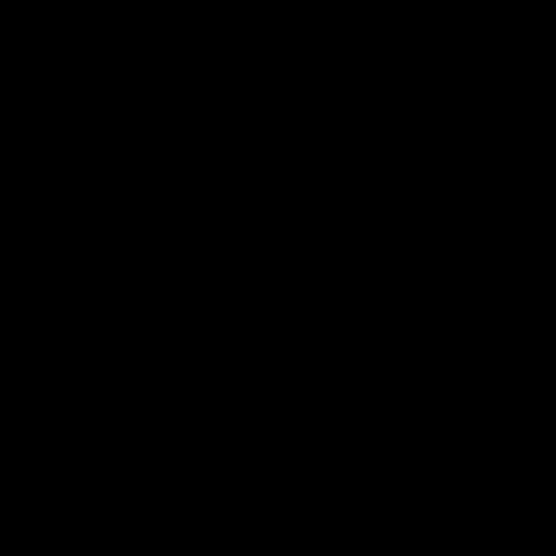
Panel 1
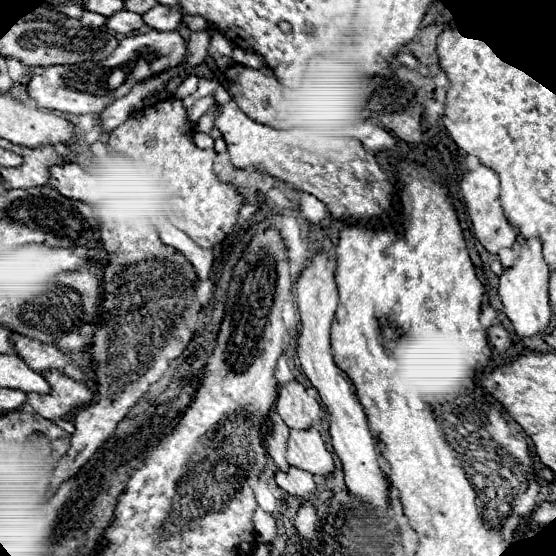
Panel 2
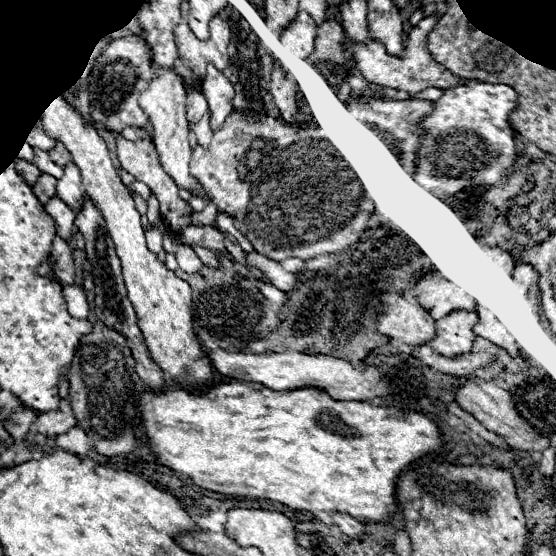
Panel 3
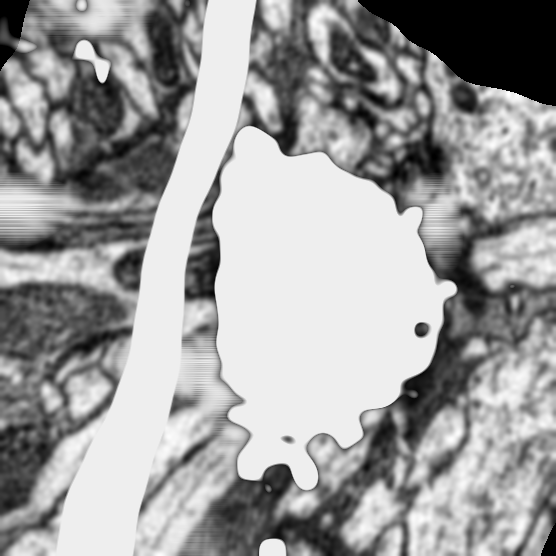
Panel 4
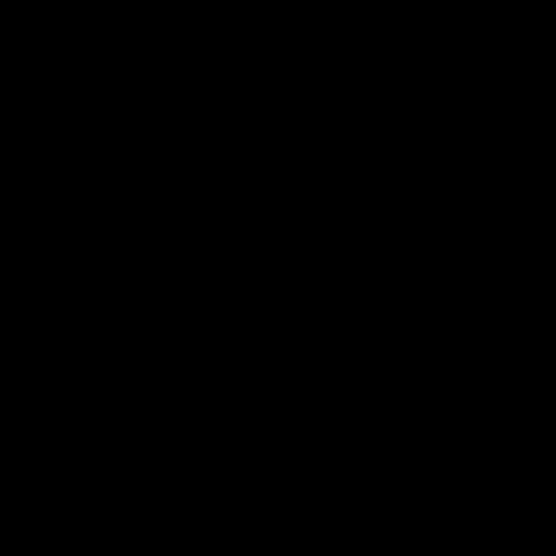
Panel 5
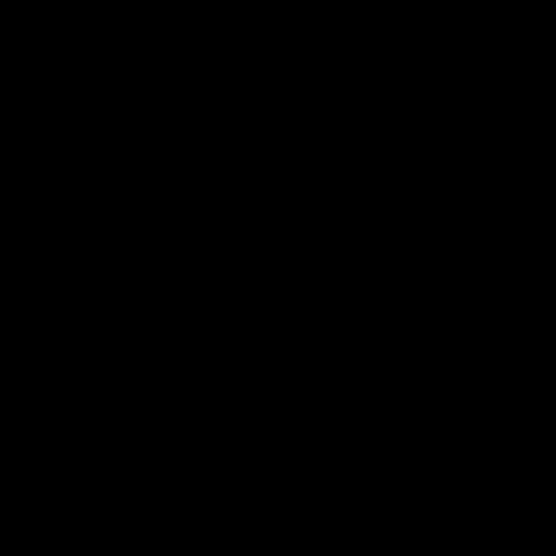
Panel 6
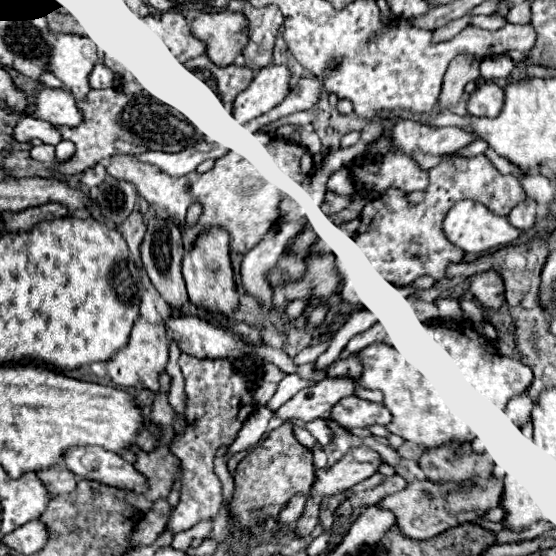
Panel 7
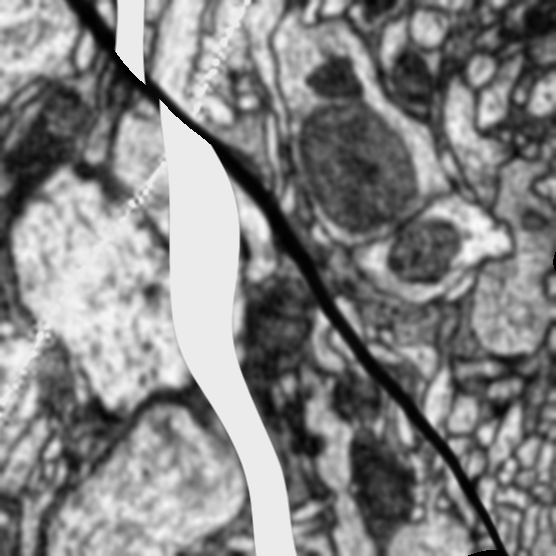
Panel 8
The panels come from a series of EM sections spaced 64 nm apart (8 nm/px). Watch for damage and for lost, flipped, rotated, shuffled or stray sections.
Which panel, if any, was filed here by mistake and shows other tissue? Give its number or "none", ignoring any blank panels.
7

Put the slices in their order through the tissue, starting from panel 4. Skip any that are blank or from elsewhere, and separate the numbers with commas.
4, 2, 3, 8

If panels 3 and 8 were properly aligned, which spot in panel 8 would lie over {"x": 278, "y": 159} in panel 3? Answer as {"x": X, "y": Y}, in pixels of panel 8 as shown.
{"x": 353, "y": 108}

